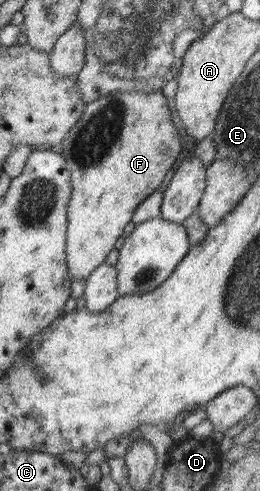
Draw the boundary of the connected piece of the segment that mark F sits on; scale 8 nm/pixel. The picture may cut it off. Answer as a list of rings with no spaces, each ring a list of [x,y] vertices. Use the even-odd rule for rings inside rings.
[[[127,90],[108,93],[86,105],[83,116],[79,119],[79,122],[69,130],[65,139],[59,144],[57,150],[66,161],[67,172],[70,173],[72,183],[72,192],[67,208],[68,224],[66,227],[66,261],[68,274],[71,279],[85,279],[96,267],[99,267],[99,265],[106,261],[106,257],[111,252],[111,249],[115,247],[117,239],[122,236],[123,228],[132,220],[136,207],[161,185],[163,177],[167,175],[167,171],[171,168],[175,168],[177,165],[177,157],[179,157],[179,153],[181,153],[182,141],[179,132],[177,132],[177,128],[171,123],[171,113],[169,113],[167,103],[169,103],[169,107],[172,109],[172,102],[168,101],[165,96],[163,96],[163,92],[159,90],[143,90],[142,92],[139,90]]]

